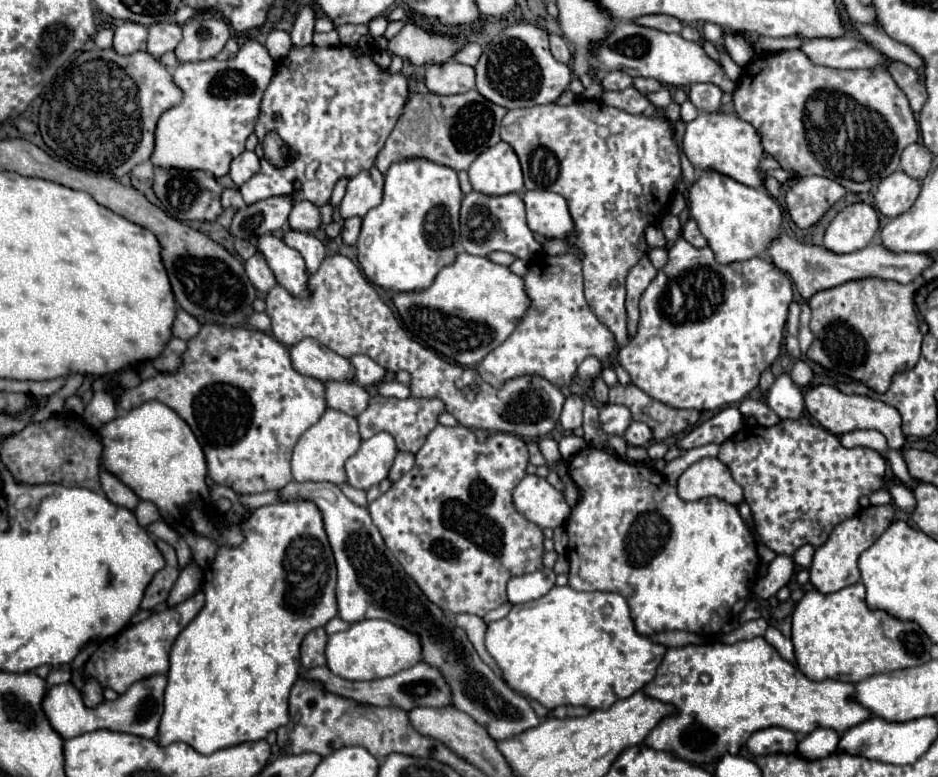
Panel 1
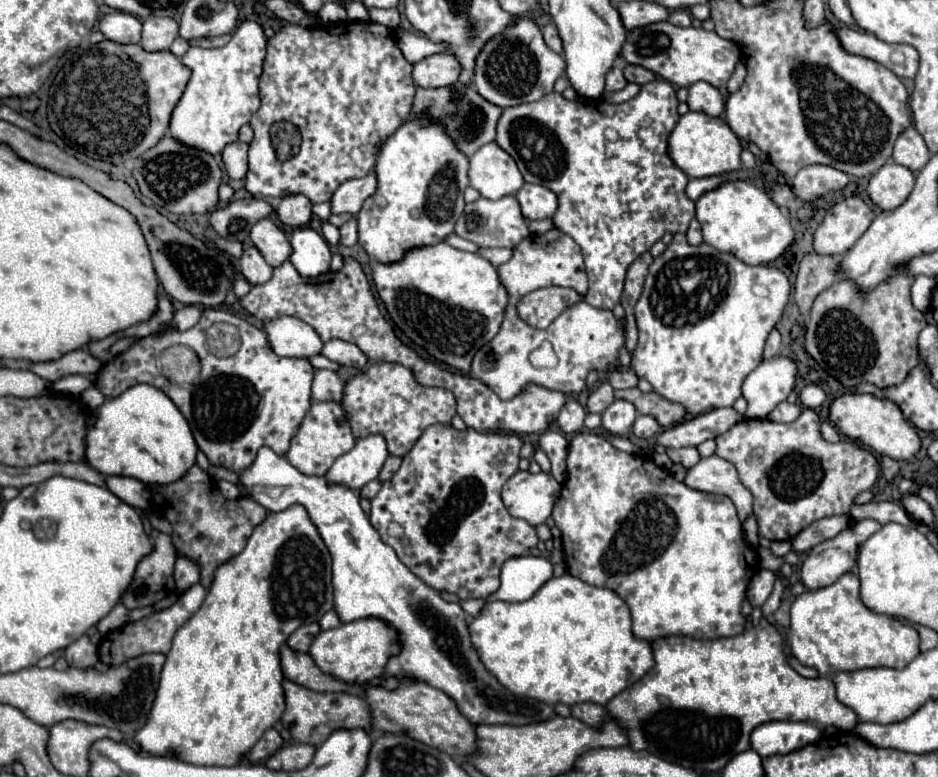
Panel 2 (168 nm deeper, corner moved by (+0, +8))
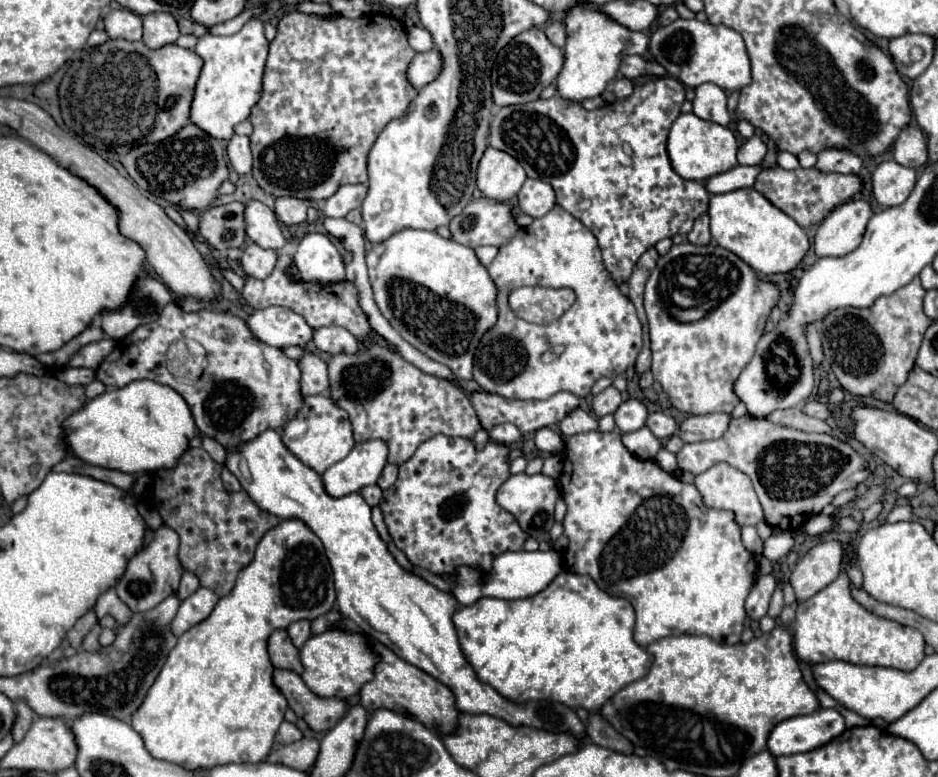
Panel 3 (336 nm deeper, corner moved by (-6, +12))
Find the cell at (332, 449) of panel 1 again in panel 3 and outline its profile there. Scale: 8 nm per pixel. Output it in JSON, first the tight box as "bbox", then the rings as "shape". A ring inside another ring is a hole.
{"bbox":[281,395,355,475],"shape":[[[311,395],[303,397],[303,407],[301,411],[283,427],[281,431],[283,445],[299,457],[307,467],[315,469],[319,475],[331,467],[333,463],[341,461],[347,457],[347,453],[353,449],[355,439],[353,439],[353,429],[349,423],[347,413],[337,407],[331,397],[327,395]]]}

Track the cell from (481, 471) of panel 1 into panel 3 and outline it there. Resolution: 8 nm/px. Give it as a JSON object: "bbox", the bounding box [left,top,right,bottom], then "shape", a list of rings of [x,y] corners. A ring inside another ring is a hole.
{"bbox":[379,435,527,575],"shape":[[[439,435],[419,445],[415,455],[399,467],[399,477],[393,487],[383,491],[383,501],[379,507],[393,543],[413,565],[423,567],[435,575],[453,575],[455,567],[459,565],[489,569],[497,555],[519,551],[523,547],[527,533],[519,527],[515,517],[501,509],[495,501],[497,489],[511,475],[507,455],[509,447],[495,441],[489,441],[483,451],[477,451],[469,439]]]}

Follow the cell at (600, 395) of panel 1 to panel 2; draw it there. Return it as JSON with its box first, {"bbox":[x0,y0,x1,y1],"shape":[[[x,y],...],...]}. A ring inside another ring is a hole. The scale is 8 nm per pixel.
{"bbox":[587,383,613,413],"shape":[[[603,383],[597,391],[589,395],[587,411],[591,413],[603,413],[613,403],[613,387],[609,383]]]}

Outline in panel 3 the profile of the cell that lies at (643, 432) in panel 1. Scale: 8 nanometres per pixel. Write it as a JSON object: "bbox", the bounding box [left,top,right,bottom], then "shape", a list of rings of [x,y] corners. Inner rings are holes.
{"bbox":[647,411,677,441],"shape":[[[653,411],[649,413],[649,419],[647,419],[647,427],[661,439],[661,441],[667,441],[671,435],[677,433],[677,423],[671,415],[665,415],[663,411]]]}

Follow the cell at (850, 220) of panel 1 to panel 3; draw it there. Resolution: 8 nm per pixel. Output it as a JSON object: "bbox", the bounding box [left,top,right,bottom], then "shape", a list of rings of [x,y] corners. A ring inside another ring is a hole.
{"bbox":[813,201,873,257],"shape":[[[847,201],[833,209],[819,225],[813,241],[817,257],[843,257],[859,247],[873,211],[867,201]]]}

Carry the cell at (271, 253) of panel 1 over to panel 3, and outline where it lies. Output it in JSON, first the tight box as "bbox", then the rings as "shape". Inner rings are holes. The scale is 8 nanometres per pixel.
{"bbox":[245,201,285,251],"shape":[[[261,201],[245,203],[245,231],[247,237],[259,247],[279,251],[285,245],[285,237],[275,219],[275,213]]]}

